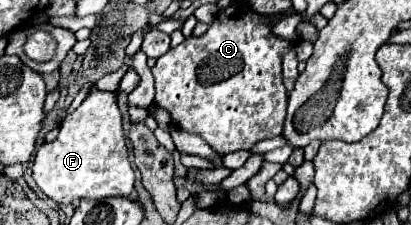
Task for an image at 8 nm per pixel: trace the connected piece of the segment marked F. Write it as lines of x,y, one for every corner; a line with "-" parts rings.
93,90
75,112
65,114
59,124
59,136
53,142
45,142
35,154
33,180
57,204
71,204
81,198
133,196
133,168
115,92

